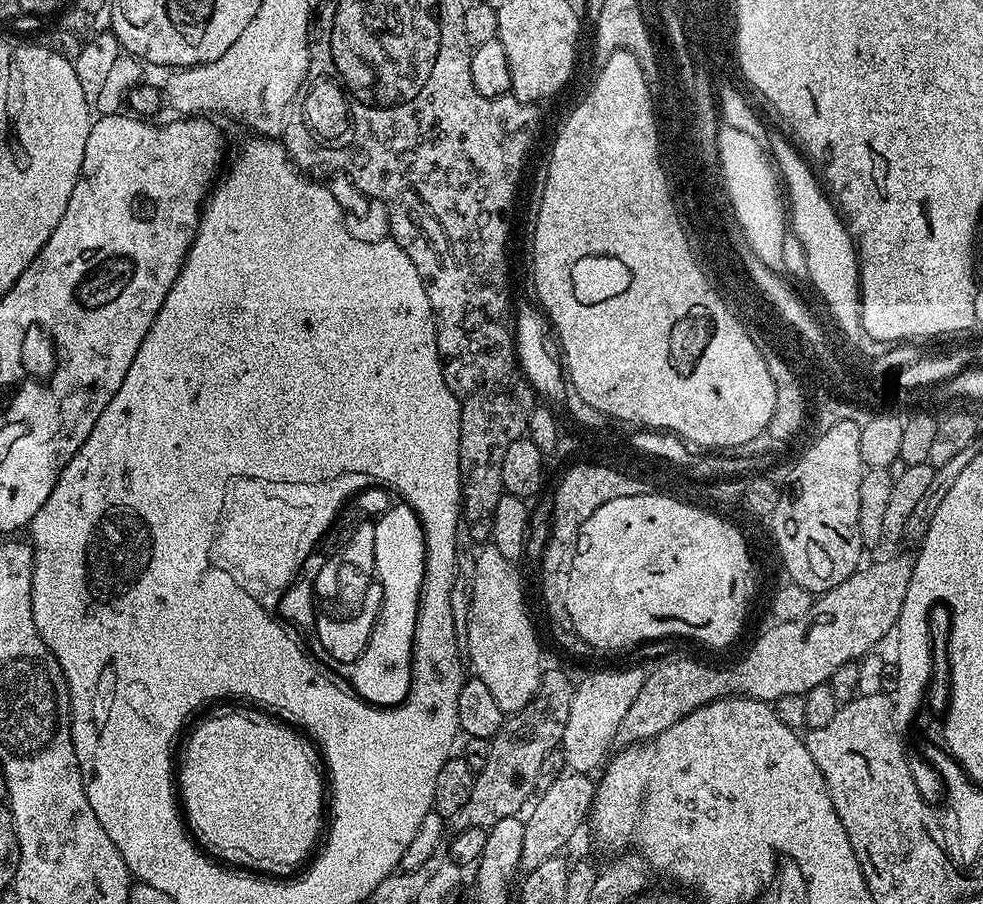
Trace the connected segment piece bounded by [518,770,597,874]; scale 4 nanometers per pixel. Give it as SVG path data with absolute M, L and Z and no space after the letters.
M565 770L561 776L554 778L550 786L546 786L539 793L538 799L531 805L526 819L522 824L520 849L524 852L518 862L521 873L527 874L533 865L544 862L544 858L558 854L572 843L575 836L576 824L580 824L580 817L592 810L592 803L596 797L597 781L591 775Z

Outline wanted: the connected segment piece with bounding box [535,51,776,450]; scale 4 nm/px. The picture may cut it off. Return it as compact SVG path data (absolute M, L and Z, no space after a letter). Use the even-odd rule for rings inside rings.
M616 52L603 61L601 68L604 69L593 82L588 97L569 114L568 121L555 133L552 156L549 158L549 174L536 224L540 292L535 299L550 321L555 339L556 336L560 339L562 363L572 381L573 389L578 390L592 404L602 406L604 412L622 414L627 420L639 420L645 429L675 434L692 446L701 444L704 448L712 448L708 450L733 450L762 434L770 422L776 397L774 378L770 378L770 370L763 355L758 354L758 346L750 343L750 334L743 330L742 325L733 321L731 315L725 313L725 308L716 308L716 300L708 300L708 292L712 292L712 288L704 284L704 276L700 276L696 264L692 264L692 256L688 256L688 248L684 248L684 236L680 236L680 224L676 224L676 216L672 216L672 204L668 204L668 188L664 188L664 176L660 176L660 164L656 164L654 134L651 117L646 110L644 80L639 76L641 65L638 58L632 53Z

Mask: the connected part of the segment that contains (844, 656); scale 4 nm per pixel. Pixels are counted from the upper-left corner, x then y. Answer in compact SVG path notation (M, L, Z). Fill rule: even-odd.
M892 556L889 560L880 560L877 564L865 563L857 568L856 573L846 582L834 586L813 599L810 610L790 622L776 622L768 628L752 644L752 649L737 662L733 668L711 668L708 664L699 664L696 660L668 660L649 671L642 682L642 690L638 690L638 698L630 705L630 710L619 724L612 739L611 751L621 752L633 744L643 744L645 740L654 740L662 730L670 730L674 722L686 718L694 710L706 706L715 700L723 700L731 695L747 696L750 700L774 702L786 694L798 694L814 690L814 686L827 684L838 666L843 663L859 661L869 655L872 648L884 635L891 633L902 614L902 602L906 602L906 590L910 590L913 557Z

